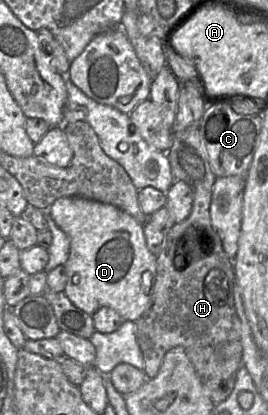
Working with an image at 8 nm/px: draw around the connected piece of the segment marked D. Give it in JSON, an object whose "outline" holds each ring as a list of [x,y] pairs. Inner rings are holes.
{"outline":[[[82,197],[58,198],[49,214],[70,240],[64,290],[68,299],[90,315],[107,306],[135,322],[148,308],[156,280],[157,255],[146,245],[144,225],[114,205]]]}

